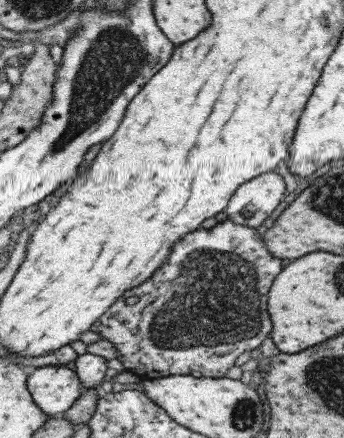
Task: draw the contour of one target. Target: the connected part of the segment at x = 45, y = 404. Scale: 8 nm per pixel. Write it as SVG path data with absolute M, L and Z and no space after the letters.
M65 366L28 370L26 389L36 407L48 418L64 413L80 396L80 380Z

